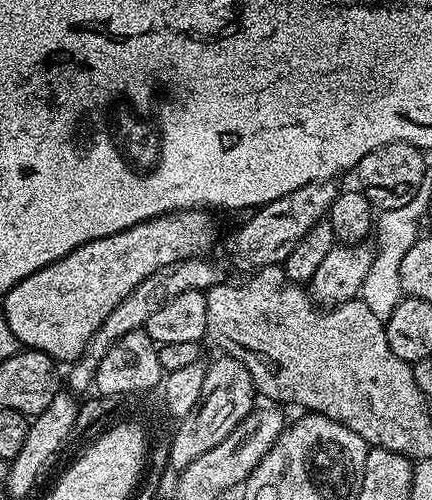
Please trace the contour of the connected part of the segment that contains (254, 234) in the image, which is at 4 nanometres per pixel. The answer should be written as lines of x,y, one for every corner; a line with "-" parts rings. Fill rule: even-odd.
333,181
313,182
304,184
304,188
296,188
296,192
288,192
288,196
280,196
280,200
272,200
267,206
259,206
249,215
250,222
246,222
234,234
230,242
230,254
238,266
254,266
250,268
261,268
263,266
276,266
285,263
288,252
296,248
296,244
317,222
323,221
330,213
330,205
336,200
340,193
339,187

